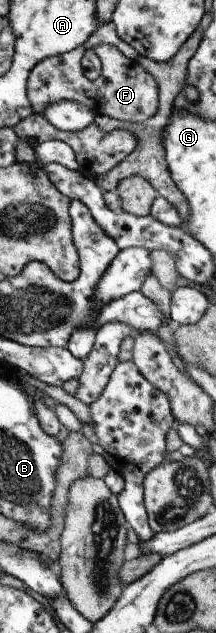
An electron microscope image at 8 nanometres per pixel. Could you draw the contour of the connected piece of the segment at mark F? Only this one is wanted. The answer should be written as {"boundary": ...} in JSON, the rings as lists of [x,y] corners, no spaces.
{"boundary":[[[101,44],[95,48],[103,69],[96,80],[91,81],[82,73],[80,59],[85,46],[80,45],[63,55],[41,60],[31,70],[27,80],[27,97],[34,112],[42,113],[45,106],[68,99],[85,104],[96,115],[109,116],[126,123],[143,123],[157,113],[159,88],[154,77],[142,68],[135,59],[128,58],[119,48],[111,44]]]}

